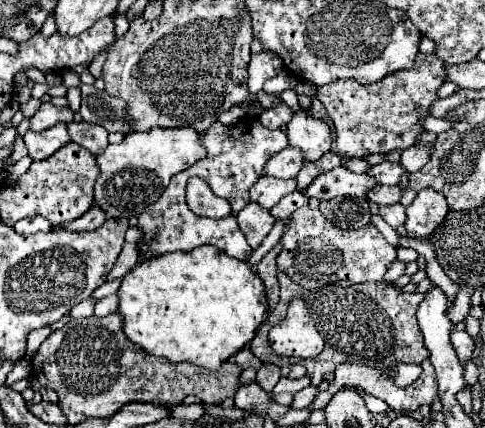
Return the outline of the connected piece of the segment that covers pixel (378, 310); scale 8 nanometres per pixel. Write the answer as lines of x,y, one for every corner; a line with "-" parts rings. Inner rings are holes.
279,273
279,285
281,285
281,299
277,307
269,313
269,319
265,321
265,325
257,331
255,339
251,341
251,351
263,363
275,363
279,367
287,363
302,364
311,375
313,385
319,385
323,375
335,371
335,367
341,363
359,363
359,365
387,371
387,369
393,369
397,363
421,365
421,361
429,357
429,351
423,345
423,335
415,317
415,309
419,301
423,301
423,293
405,293
401,287
385,283
385,281
379,281
379,283
337,281
317,291
305,291
301,285
291,281
285,273
-
295,297
303,297
325,341
325,351
312,360
279,357
273,353
267,341
269,329
285,319
289,301
293,301

